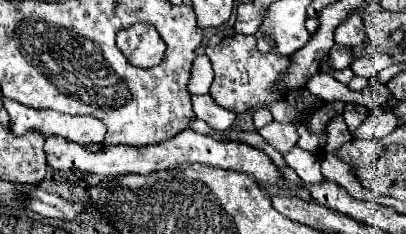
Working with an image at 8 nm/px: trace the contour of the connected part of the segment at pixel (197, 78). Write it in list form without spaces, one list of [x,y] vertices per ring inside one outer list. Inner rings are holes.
[[[202,53],[194,59],[192,65],[192,79],[188,83],[188,91],[192,95],[204,95],[208,93],[210,85],[214,81],[214,71],[212,71],[212,63],[208,61],[208,57]]]

